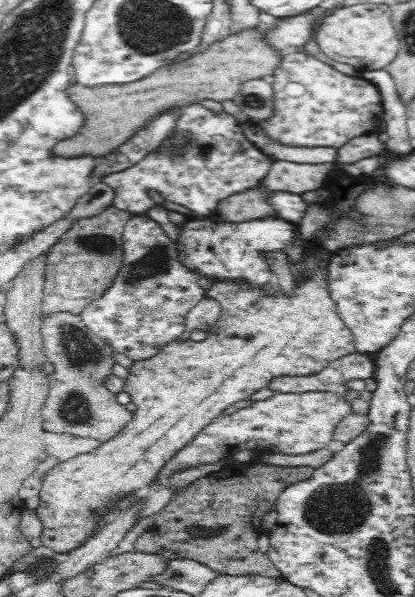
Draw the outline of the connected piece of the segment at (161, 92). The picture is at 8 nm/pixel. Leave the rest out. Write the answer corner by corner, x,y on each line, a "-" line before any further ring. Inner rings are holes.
250,28
229,34
203,52
192,54
186,61
162,66
150,76
131,84
89,88
74,82
67,92
84,114
84,125
78,135
59,141
55,147
56,156
70,158
91,154
94,157
104,157
123,145
150,117
166,109
204,99
219,102
234,99
246,81
271,79
275,69
280,67
283,56
271,41
267,41
265,32
260,28

